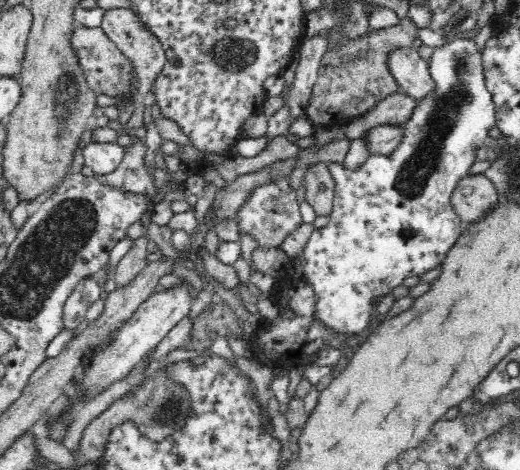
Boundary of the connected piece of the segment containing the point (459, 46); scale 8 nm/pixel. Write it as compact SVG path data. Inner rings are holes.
M457 38L449 43L432 47L432 56L428 58L427 68L430 73L430 79L434 81L434 87L427 92L420 100L417 101L413 108L409 119L401 126L401 137L396 148L389 154L384 156L369 156L358 170L350 172L343 168L341 164L329 164L330 173L334 177L335 189L333 192L333 209L331 210L331 220L325 227L316 228L310 235L303 252L303 263L301 264L304 278L309 281L314 291L314 314L315 322L321 324L330 335L356 335L362 331L366 331L369 327L376 324L376 304L378 298L384 298L389 292L403 284L403 281L410 276L421 276L422 274L440 266L446 250L450 248L450 244L454 244L458 232L462 230L462 220L455 214L451 205L451 197L453 188L456 183L468 174L468 170L472 168L472 164L476 161L480 146L487 143L489 138L488 132L490 128L496 126L496 105L494 104L492 93L486 88L485 78L485 57L482 56L483 50L480 50L474 42L474 38Z

